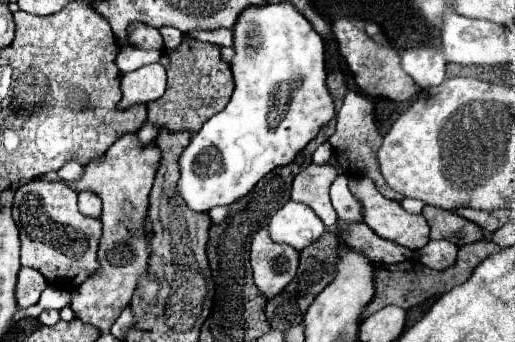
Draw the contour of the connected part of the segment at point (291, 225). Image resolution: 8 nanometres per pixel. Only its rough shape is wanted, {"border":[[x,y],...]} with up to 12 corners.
{"border":[[286,202],[266,226],[272,240],[304,250],[324,224],[302,202]]}

